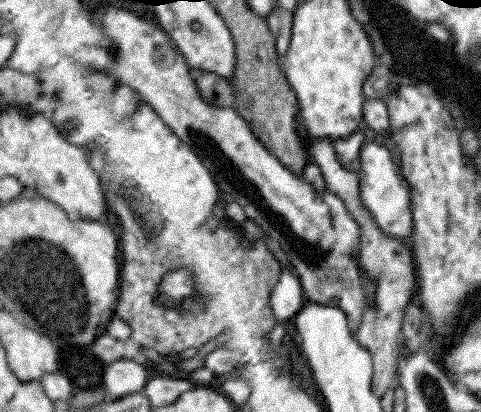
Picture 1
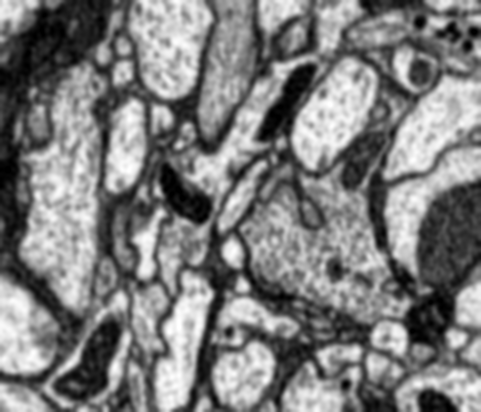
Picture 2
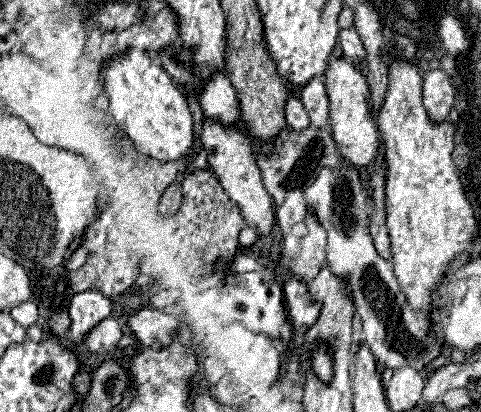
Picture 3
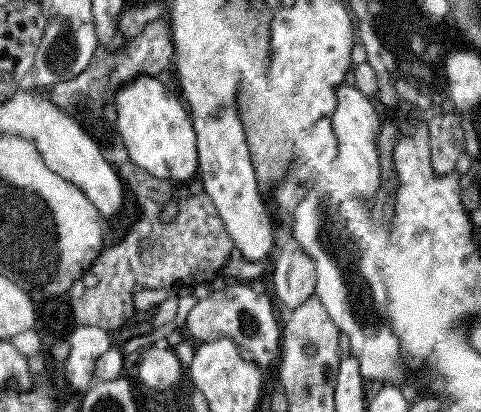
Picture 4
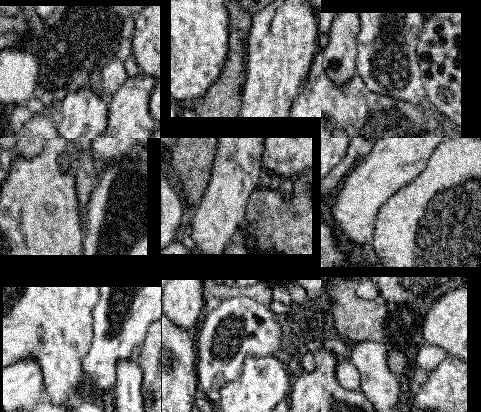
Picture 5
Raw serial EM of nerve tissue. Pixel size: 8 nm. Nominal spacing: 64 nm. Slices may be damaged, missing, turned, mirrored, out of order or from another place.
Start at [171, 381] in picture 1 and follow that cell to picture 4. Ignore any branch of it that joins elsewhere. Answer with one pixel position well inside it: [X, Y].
[159, 369]

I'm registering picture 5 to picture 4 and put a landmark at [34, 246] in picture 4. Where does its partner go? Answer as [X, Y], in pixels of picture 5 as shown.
[441, 245]

